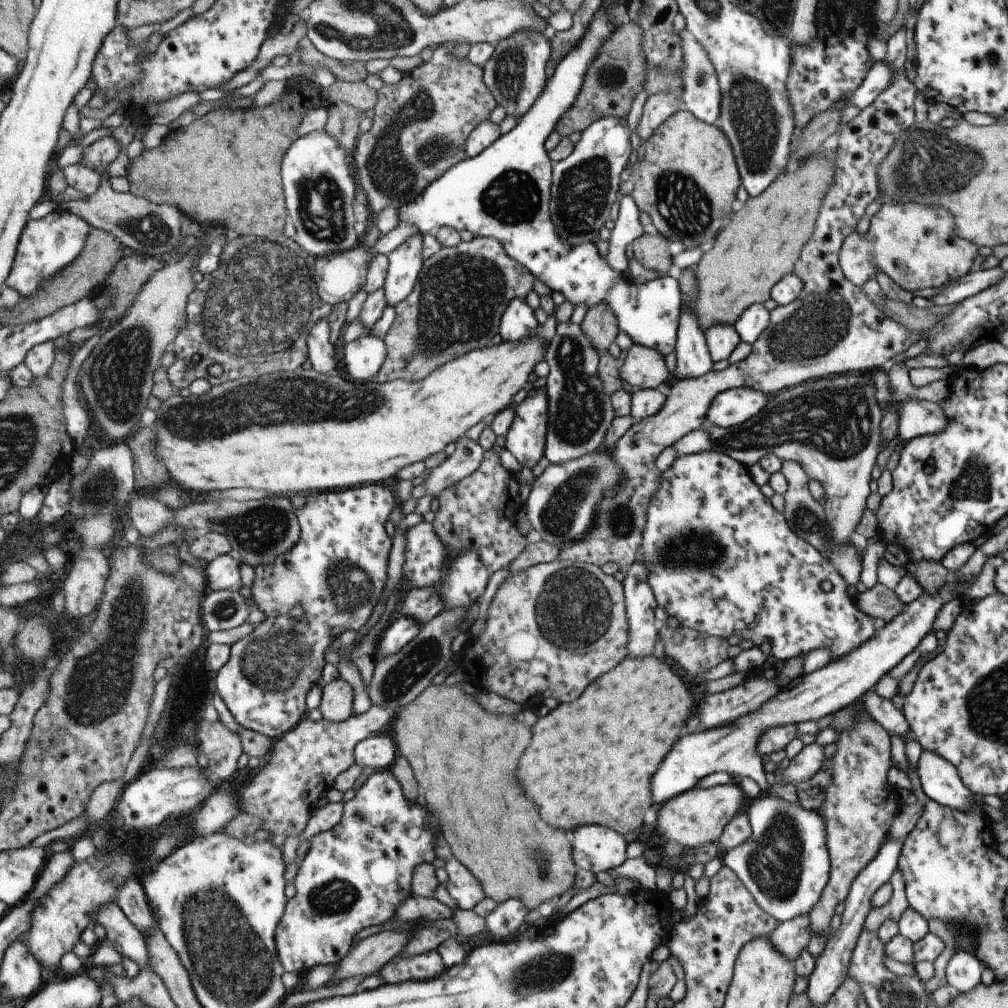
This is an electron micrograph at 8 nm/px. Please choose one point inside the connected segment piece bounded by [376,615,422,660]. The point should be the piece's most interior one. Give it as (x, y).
(403, 630)

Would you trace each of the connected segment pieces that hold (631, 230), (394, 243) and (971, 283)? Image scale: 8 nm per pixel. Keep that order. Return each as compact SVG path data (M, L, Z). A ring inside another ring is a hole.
M623 195L614 207L617 215L611 222L607 231L610 236L608 242L608 254L605 256L606 263L617 273L625 274L627 271L627 258L625 248L644 232L638 221L638 208L629 195Z
M399 225L395 230L386 235L381 234L380 239L372 247L357 246L352 251L338 252L333 255L325 255L317 258L314 268L317 290L326 304L334 307L342 302L349 302L361 288L365 288L368 279L368 270L372 260L381 253L388 254L399 248L410 236L419 233L420 230L413 225Z
M999 265L990 269L980 269L976 272L969 271L965 276L941 290L936 296L931 297L930 300L935 306L961 302L964 298L997 284L1004 278L1005 273Z

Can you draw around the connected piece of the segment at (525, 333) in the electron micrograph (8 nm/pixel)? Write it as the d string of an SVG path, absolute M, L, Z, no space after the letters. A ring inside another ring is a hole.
M516 298L508 304L500 320L500 336L510 343L524 341L529 335L539 332L539 326L535 309L526 299Z

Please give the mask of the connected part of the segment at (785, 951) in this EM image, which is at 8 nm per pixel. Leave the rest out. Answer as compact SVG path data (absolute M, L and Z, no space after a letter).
M808 914L778 923L769 932L770 943L790 962L806 948L810 939L810 920Z

